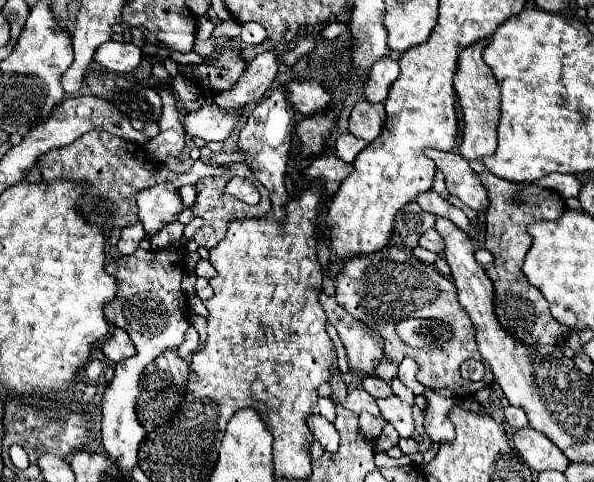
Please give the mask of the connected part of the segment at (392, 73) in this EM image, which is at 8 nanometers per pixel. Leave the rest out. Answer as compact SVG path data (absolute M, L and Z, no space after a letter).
M389 56L379 58L373 64L371 76L365 84L365 98L369 102L383 102L387 98L387 90L391 86L391 82L399 76L399 64L395 60L391 60Z

